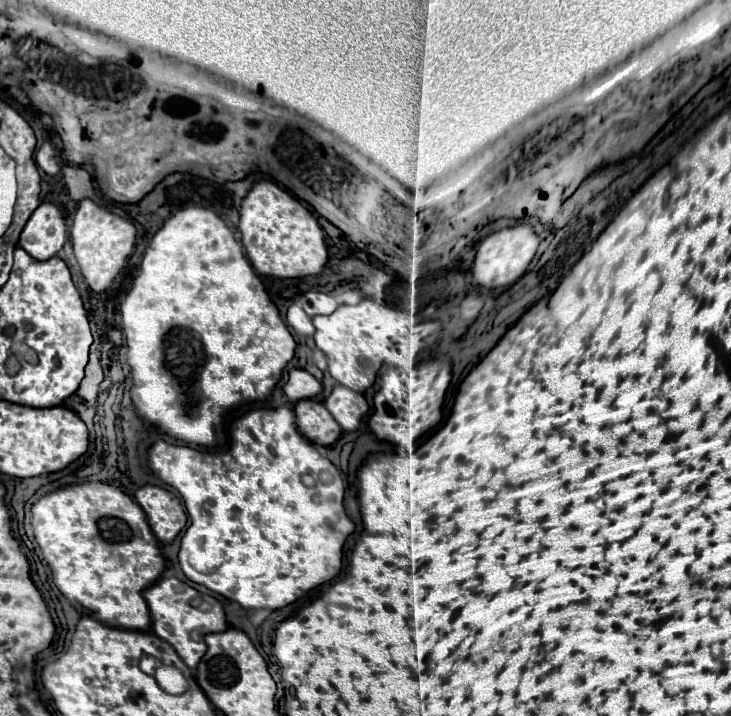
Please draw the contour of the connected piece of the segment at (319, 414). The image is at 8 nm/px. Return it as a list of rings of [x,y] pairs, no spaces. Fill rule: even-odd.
[[[311,399],[297,401],[293,411],[297,417],[297,429],[315,445],[329,447],[343,433],[323,403]]]

